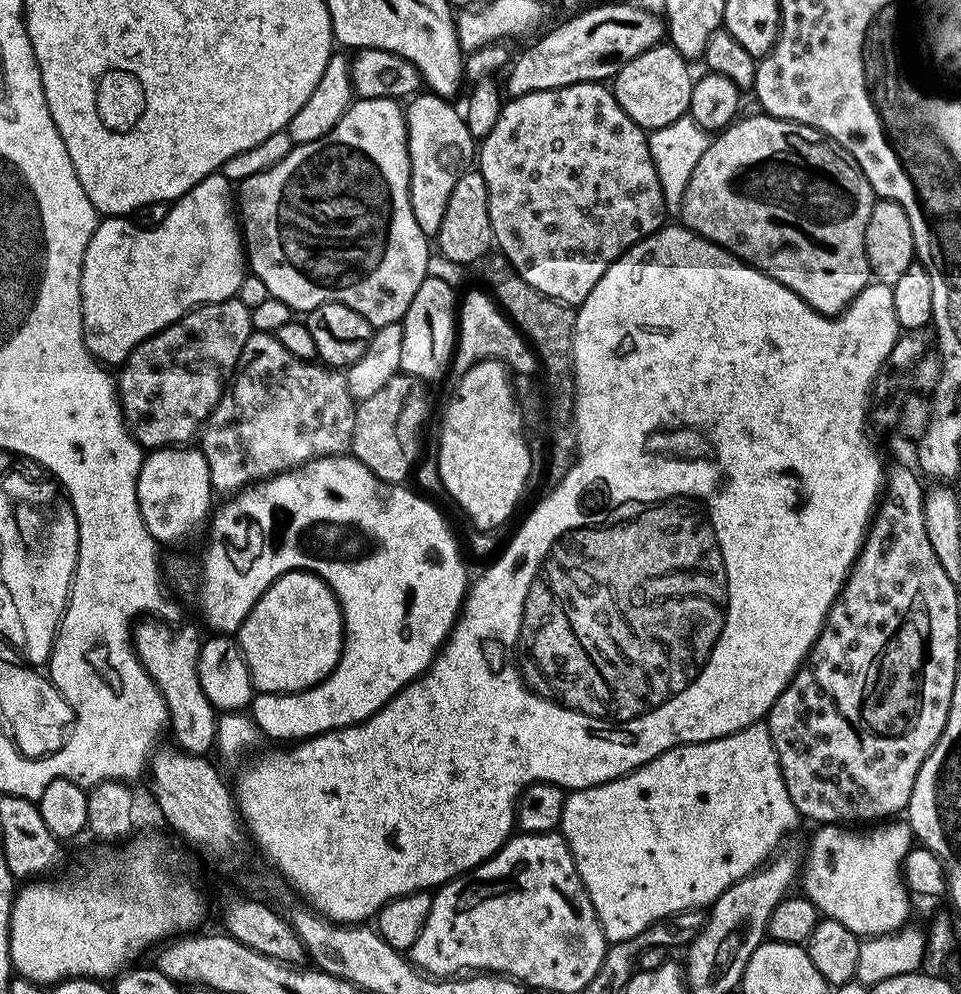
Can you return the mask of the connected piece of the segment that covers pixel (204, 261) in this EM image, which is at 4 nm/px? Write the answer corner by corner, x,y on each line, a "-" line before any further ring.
222,174
208,176
202,182
195,184
185,196
181,196
169,207
166,222
155,228
140,228
128,218
104,218
97,223
94,234
86,246
86,254
82,258
82,278
80,279
80,305
82,306
82,326
84,327
84,341
88,352
105,366
123,365
124,359
139,346
143,340
162,331
175,320
181,320
187,312
202,304
213,304
223,300
231,300
236,295
238,286
242,286
246,275
246,252
242,247
242,232
238,227
238,216
234,211
234,188

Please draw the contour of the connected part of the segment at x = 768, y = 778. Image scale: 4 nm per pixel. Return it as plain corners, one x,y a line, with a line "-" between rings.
761,722
751,724
749,728
731,732
728,736
717,740
707,740
697,744
678,744
675,748
663,752
658,758
654,758
649,764
643,764
641,768
635,768
633,772
627,772
625,776
620,776
616,780
593,788
577,788
569,791
564,798
564,809
558,831
568,843
568,849
572,851
576,869
604,931
604,939
617,944
623,940
632,940
638,934
645,932
651,924
663,922
671,918
675,912
681,912
687,908
703,909
705,906
712,905
730,886
745,880
781,847
780,839
795,826
796,820
798,821
798,813
794,802
790,802
790,794
782,778
772,735
767,723

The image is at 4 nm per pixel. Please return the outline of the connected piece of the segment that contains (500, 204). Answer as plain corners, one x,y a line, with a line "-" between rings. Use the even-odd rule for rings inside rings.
600,82
590,84
575,84
562,86
554,90
538,90
530,94
513,96
503,105
502,115
496,130
483,137
478,144
478,170
486,180
488,191
488,209
490,210
490,226
495,247
512,263
514,270
534,286
543,296
549,296
560,304
578,306
598,286
598,278
610,270
610,266
619,256
623,256
629,248
633,248
645,236
652,236
665,223
666,209
664,205
663,190
659,184
655,166
648,150
648,139
645,129
640,128
618,106
616,96
611,87

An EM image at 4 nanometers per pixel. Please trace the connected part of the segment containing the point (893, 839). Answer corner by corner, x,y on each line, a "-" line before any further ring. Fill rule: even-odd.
884,822
876,828
873,832
851,832
851,827
837,826
835,824
826,824
817,827
816,833
812,836
812,845
808,848
808,856
806,852
806,859
802,864
802,884
804,880
804,888
802,888
803,895
807,896
810,902
814,902
814,906
820,912
821,917
833,920
834,922
842,922
842,926
846,926
846,930
850,930
854,935
861,938
871,938
873,936
886,936
889,932
897,932
900,928
905,927
909,923
908,915
912,912
912,904
908,885
904,883
902,869
904,866
904,859
908,857
908,851
914,846
914,837
911,828
907,823
900,822
900,824
892,824
896,822

